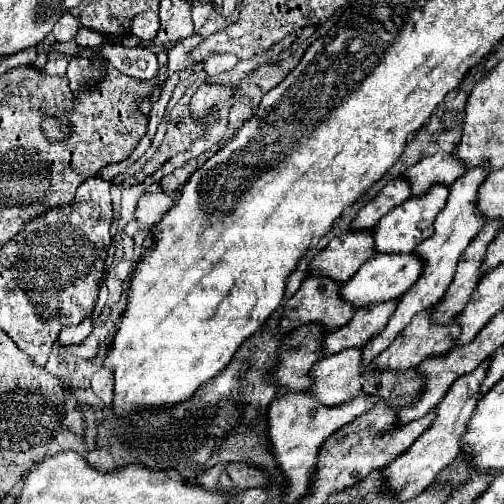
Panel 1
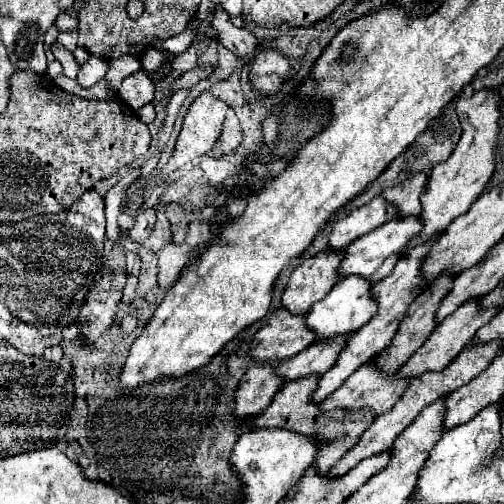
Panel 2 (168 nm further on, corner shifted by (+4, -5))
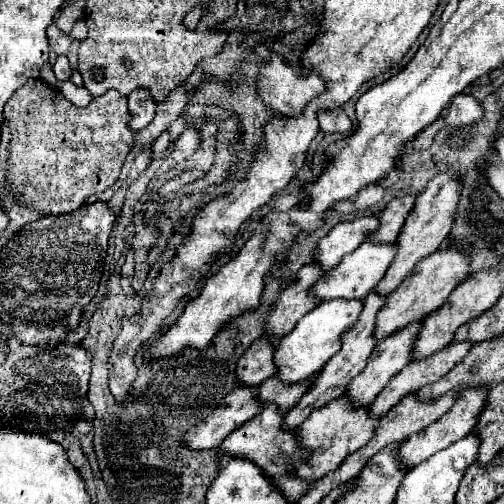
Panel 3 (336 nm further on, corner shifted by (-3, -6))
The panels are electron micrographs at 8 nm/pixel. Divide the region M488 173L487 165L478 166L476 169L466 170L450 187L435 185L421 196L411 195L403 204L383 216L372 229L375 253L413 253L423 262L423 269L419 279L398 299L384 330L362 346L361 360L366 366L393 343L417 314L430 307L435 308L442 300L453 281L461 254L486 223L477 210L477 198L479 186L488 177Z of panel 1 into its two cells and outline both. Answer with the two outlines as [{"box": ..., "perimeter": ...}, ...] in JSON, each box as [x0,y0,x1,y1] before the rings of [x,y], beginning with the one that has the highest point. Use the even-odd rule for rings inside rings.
[{"box":[361,166,488,366],"perimeter":[[[478,166],[476,169],[466,170],[464,174],[457,178],[453,185],[448,187],[448,198],[445,208],[437,216],[434,223],[434,234],[429,238],[426,238],[424,242],[412,251],[416,254],[419,259],[423,262],[423,269],[419,279],[413,283],[413,286],[409,287],[409,290],[400,296],[394,312],[387,321],[384,330],[373,336],[362,346],[361,360],[366,366],[373,360],[377,355],[381,354],[383,350],[388,348],[393,340],[397,338],[398,334],[403,331],[404,328],[417,314],[424,312],[430,307],[436,307],[436,305],[442,300],[442,296],[453,281],[455,269],[457,269],[459,258],[465,251],[465,248],[469,246],[472,238],[475,238],[483,225],[485,225],[484,217],[479,214],[477,210],[477,198],[479,193],[479,186],[483,184],[486,177],[488,177],[488,167]]]},{"box":[372,185,448,254],"perimeter":[[[435,185],[421,196],[410,196],[403,204],[394,208],[379,220],[372,229],[373,251],[377,254],[412,253],[426,238],[434,234],[434,223],[447,203],[448,186]]]}]

